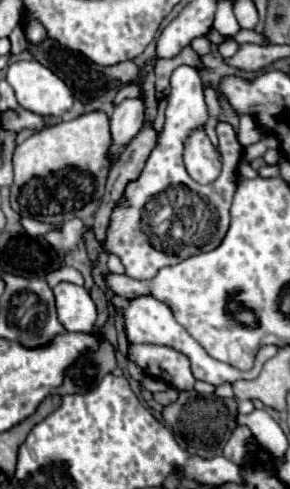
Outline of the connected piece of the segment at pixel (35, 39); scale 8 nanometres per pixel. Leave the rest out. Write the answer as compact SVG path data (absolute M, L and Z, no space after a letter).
M36 17L30 19L30 27L26 29L26 37L28 37L28 41L34 43L34 45L42 43L42 39L46 37L46 29L44 29L44 25L42 25Z

